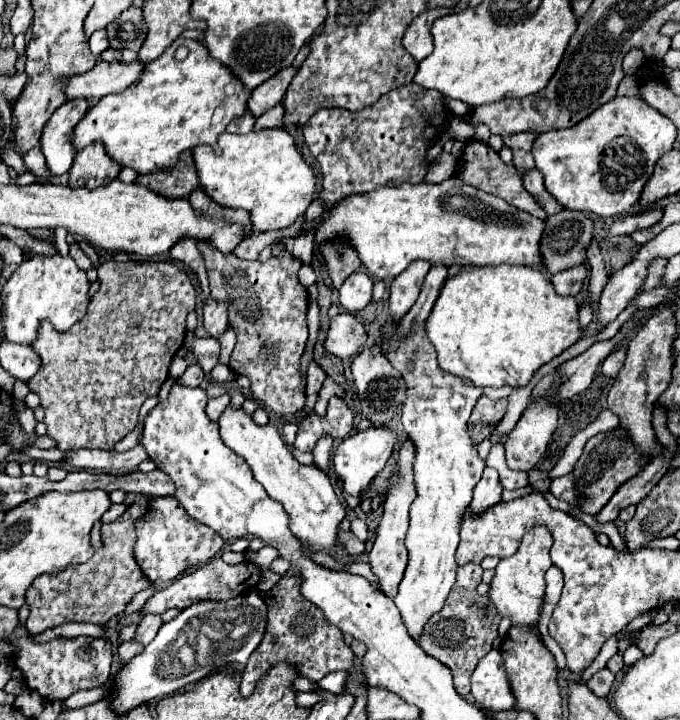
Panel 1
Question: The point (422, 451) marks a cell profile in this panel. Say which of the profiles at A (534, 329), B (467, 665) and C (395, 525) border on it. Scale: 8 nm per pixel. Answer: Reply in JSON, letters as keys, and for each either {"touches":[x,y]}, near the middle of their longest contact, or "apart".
{"A":{"touches":[441,367]},"B":{"touches":[442,605]},"C":{"touches":[408,515]}}

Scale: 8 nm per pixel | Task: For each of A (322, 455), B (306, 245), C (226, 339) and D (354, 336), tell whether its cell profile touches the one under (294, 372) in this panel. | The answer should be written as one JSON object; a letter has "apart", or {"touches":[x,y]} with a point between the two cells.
{"A":"apart","B":{"touches":[294,257]},"C":{"touches":[235,342]},"D":"apart"}

